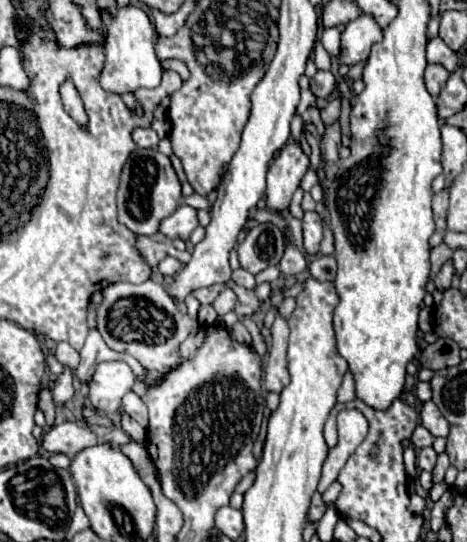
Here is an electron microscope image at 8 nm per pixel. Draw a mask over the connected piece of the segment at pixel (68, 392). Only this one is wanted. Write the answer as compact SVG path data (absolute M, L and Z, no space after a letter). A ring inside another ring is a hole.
M66 368L64 374L60 374L56 378L56 388L52 392L52 398L54 398L54 404L56 406L64 406L68 400L72 400L74 396L74 386L72 386L72 370Z

